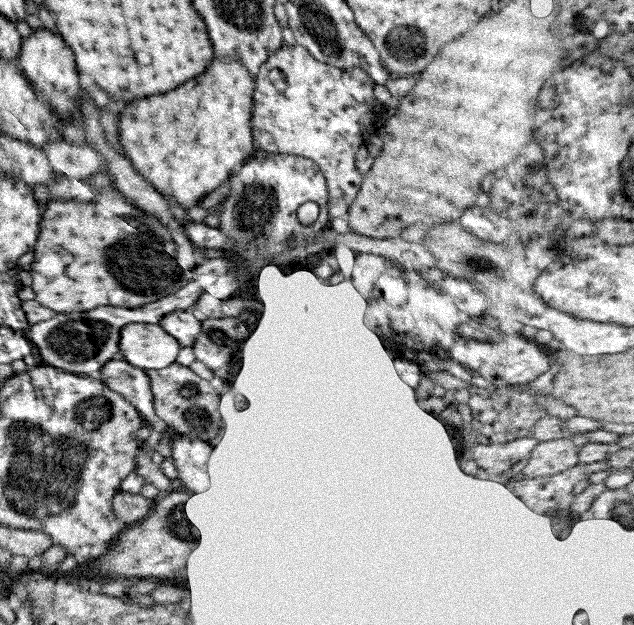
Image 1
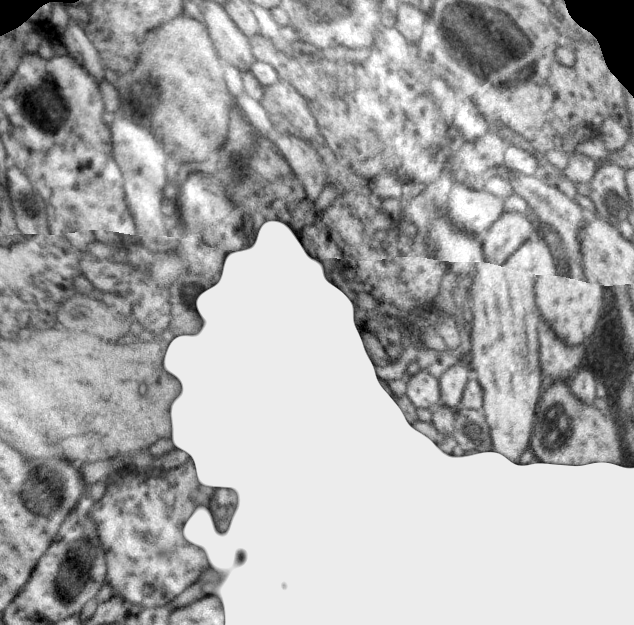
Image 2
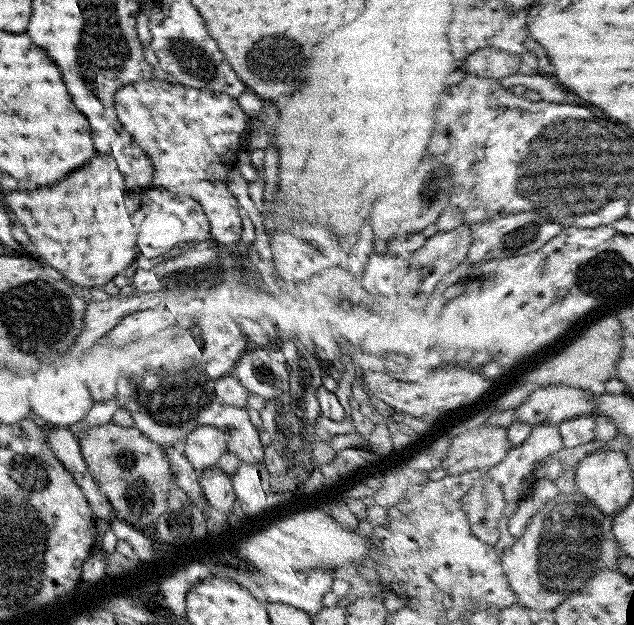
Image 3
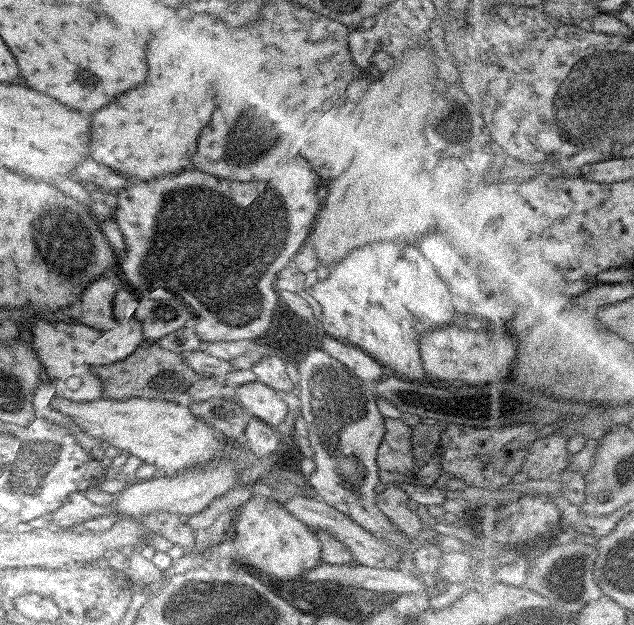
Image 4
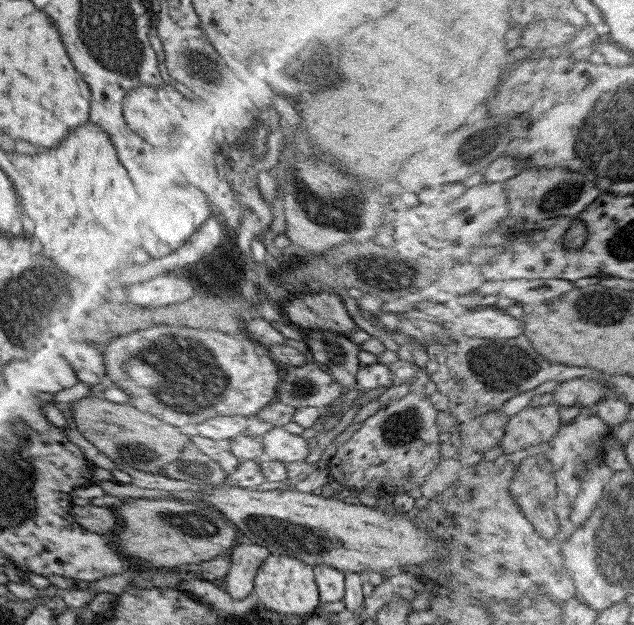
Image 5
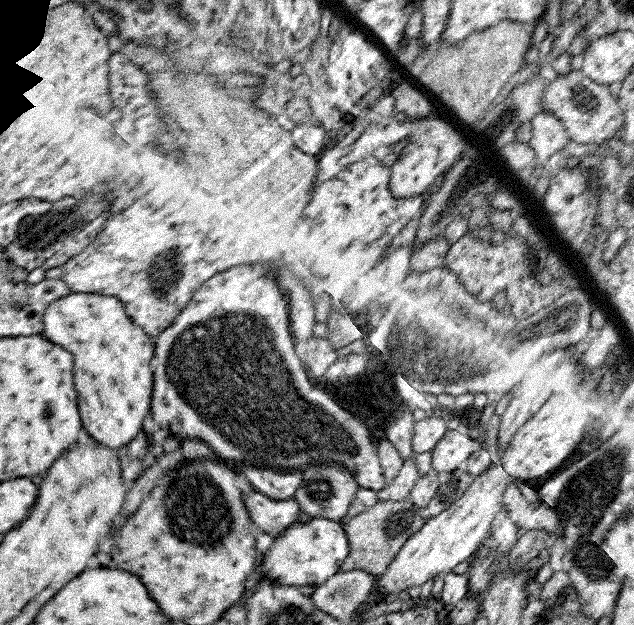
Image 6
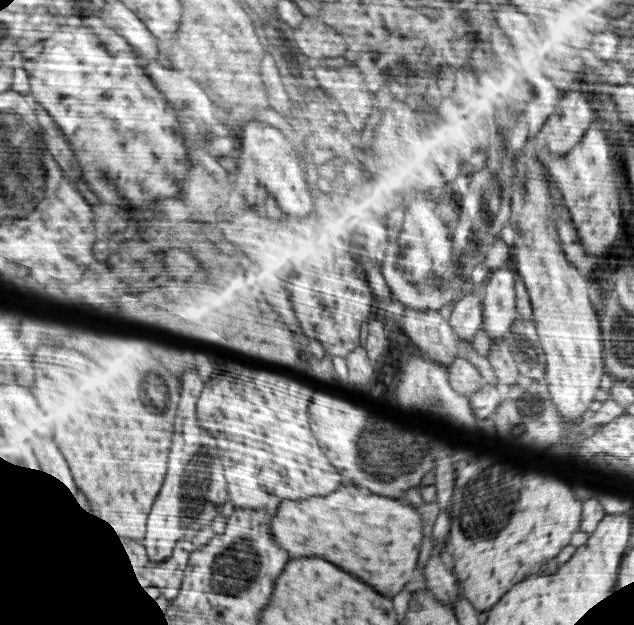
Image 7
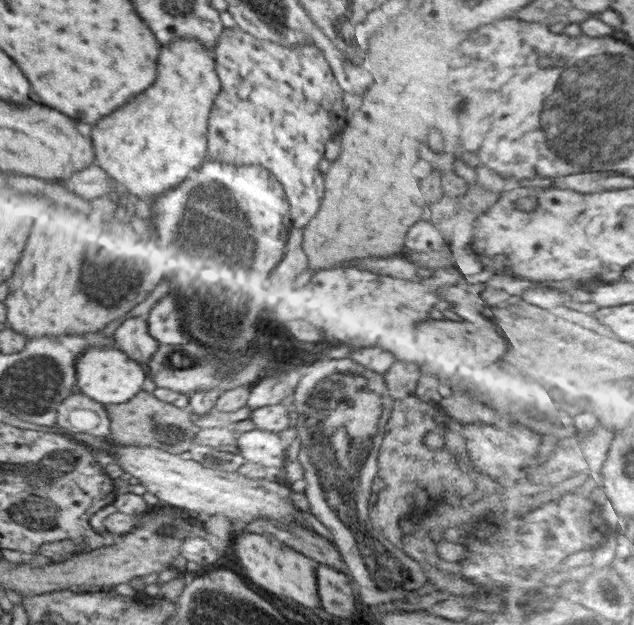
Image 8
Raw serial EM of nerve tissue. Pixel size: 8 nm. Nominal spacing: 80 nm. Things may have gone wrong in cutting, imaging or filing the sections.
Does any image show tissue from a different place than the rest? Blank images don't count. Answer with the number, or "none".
none

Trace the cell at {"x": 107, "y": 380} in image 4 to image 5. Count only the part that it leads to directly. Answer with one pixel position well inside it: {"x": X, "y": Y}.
{"x": 130, "y": 436}

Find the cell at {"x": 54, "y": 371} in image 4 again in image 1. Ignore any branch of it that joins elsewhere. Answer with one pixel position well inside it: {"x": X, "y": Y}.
{"x": 142, "y": 344}

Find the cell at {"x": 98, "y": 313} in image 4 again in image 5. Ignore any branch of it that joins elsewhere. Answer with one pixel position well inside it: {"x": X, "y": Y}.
{"x": 83, "y": 356}

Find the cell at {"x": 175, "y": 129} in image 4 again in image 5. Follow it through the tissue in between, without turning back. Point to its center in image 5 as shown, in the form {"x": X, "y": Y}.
{"x": 86, "y": 208}

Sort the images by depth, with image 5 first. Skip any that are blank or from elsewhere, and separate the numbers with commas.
5, 3, 2, 1, 7, 8, 6, 4

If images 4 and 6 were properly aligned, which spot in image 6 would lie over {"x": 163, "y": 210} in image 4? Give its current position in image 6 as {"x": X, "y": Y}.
{"x": 177, "y": 386}

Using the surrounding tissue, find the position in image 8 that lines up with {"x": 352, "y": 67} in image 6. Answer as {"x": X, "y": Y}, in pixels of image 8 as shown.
{"x": 498, "y": 232}

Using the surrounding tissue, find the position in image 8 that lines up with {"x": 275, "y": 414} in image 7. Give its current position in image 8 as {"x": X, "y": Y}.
{"x": 280, "y": 139}

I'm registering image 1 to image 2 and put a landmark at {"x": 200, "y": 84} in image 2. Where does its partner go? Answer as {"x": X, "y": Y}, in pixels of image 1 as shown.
{"x": 620, "y": 403}

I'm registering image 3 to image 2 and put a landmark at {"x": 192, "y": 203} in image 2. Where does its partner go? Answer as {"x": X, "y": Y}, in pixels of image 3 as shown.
{"x": 454, "y": 383}

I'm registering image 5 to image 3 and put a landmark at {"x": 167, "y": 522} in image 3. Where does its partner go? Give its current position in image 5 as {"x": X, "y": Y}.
{"x": 178, "y": 465}

